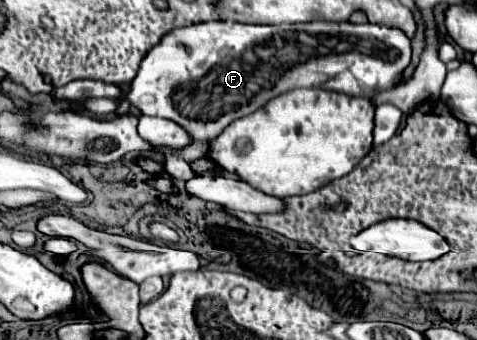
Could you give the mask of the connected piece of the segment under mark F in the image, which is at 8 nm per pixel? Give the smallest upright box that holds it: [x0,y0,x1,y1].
[127,20,411,142]

